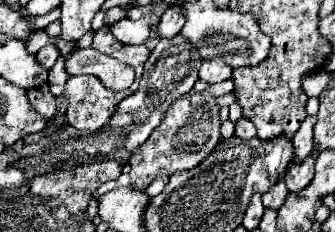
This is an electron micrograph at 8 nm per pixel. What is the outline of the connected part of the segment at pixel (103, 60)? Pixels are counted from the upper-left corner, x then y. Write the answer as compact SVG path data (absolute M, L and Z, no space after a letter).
M93 47L71 53L69 59L65 61L65 69L69 75L83 75L83 73L97 75L103 81L103 85L113 91L127 89L135 79L133 67L119 63L117 59L99 53Z

